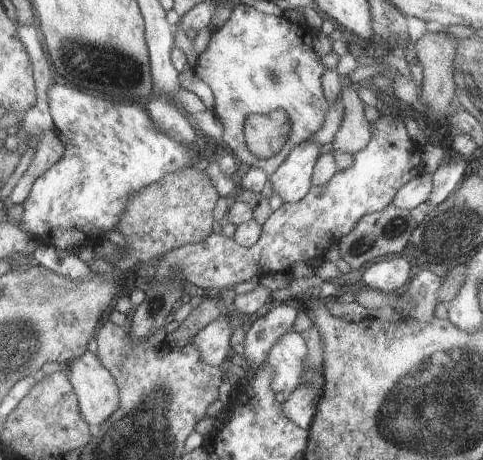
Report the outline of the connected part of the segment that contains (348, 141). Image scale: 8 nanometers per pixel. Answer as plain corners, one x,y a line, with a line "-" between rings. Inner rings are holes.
362,83
348,85
342,93
342,103
344,103
344,121
330,145
330,149
348,153
348,155
358,155
364,151
370,141
372,141
372,125
368,123
364,115
364,103
358,95
358,89
362,89

